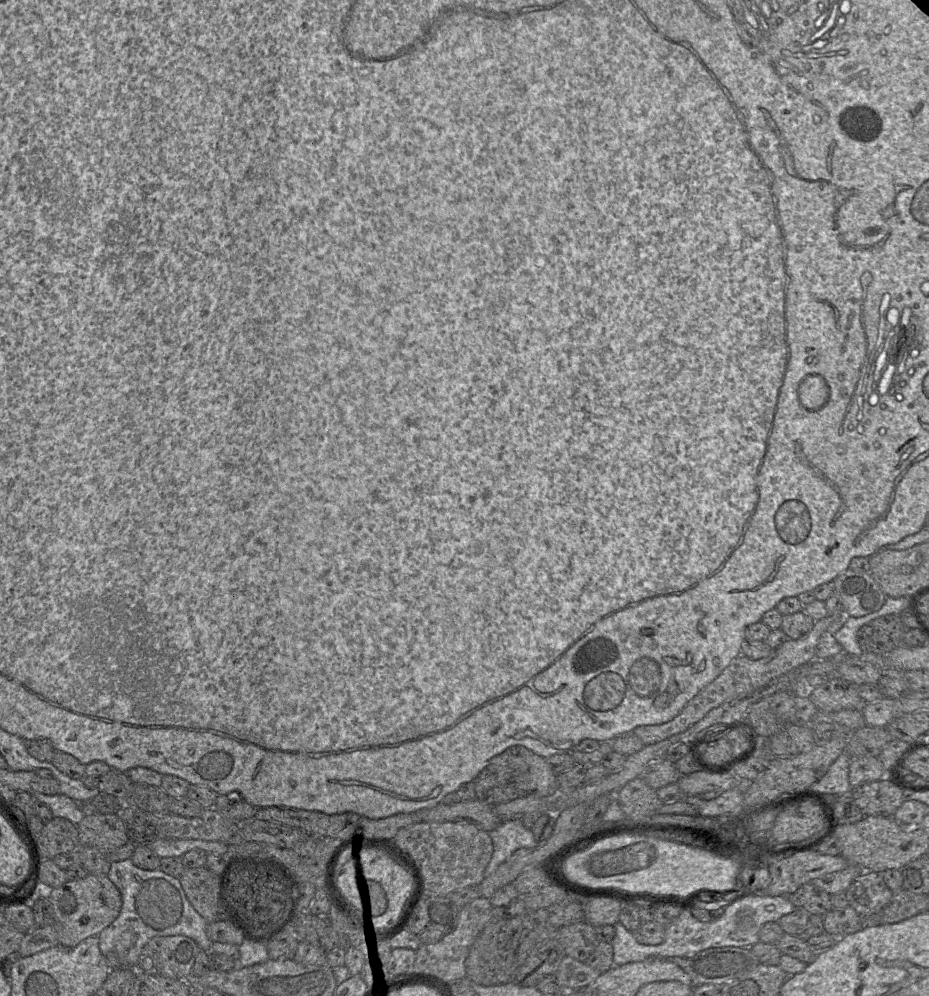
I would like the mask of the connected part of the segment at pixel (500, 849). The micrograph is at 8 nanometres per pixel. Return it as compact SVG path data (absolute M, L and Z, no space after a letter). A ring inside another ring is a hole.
M520 819L504 820L488 833L493 843L493 853L484 877L492 874L516 850L533 848L538 844L531 829L526 828Z

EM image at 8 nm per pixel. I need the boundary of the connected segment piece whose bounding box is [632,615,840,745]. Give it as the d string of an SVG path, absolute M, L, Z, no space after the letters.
M827 615L815 621L812 630L807 636L796 640L787 639L779 647L773 649L767 657L753 660L741 654L735 658L714 681L692 698L672 720L663 724L639 726L636 727L632 733L636 735L644 745L658 743L673 735L686 731L712 709L719 708L722 705L736 703L778 677L787 674L789 671L812 662L815 659L815 649L821 635L827 631L828 626L837 617L840 616Z

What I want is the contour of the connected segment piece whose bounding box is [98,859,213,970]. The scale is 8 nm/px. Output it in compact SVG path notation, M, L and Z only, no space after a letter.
M131 859L112 861L108 878L118 888L122 907L118 917L98 934L99 946L112 968L134 968L144 945L156 936L183 935L193 939L202 951L210 952L212 941L207 936L206 920L193 908L186 897L179 879L166 874L161 869L145 870L134 865Z

